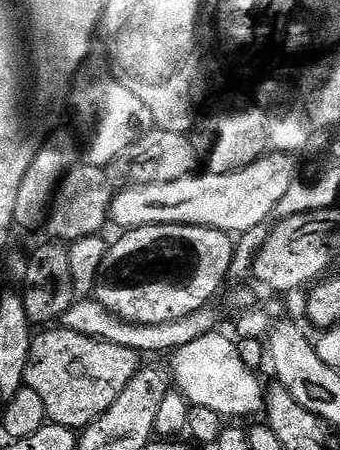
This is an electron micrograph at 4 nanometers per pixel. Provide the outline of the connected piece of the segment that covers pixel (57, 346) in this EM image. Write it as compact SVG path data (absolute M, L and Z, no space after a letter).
M49 327L33 338L24 388L43 399L43 411L52 424L80 431L123 395L123 387L131 383L142 365L142 358L131 347L96 341L64 327Z

